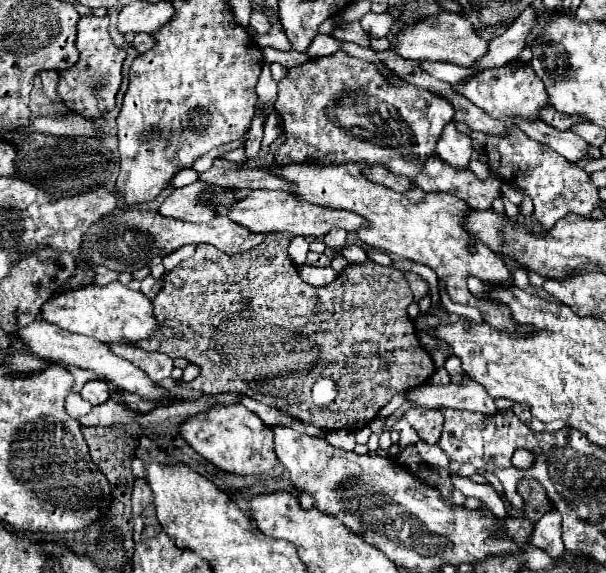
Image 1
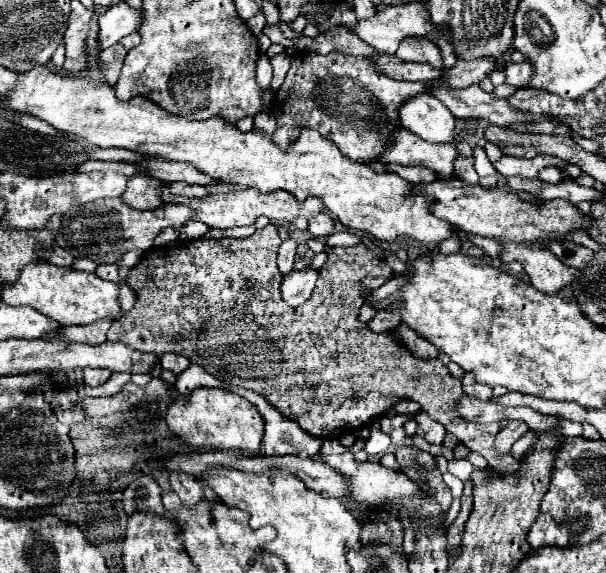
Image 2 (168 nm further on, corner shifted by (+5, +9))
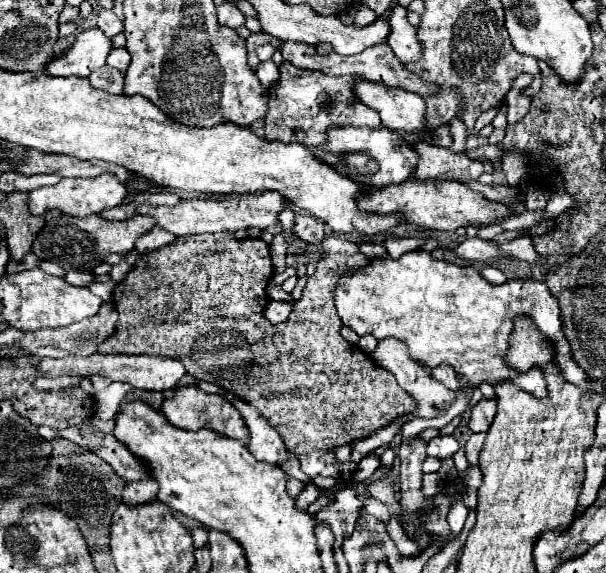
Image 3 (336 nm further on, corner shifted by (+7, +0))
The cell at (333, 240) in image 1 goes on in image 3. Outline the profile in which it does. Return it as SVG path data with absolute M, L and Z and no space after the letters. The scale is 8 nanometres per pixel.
M297 213L295 215L295 225L293 225L293 235L299 237L305 243L321 243L325 237L323 231L323 223L317 221L315 217L307 215L307 213Z

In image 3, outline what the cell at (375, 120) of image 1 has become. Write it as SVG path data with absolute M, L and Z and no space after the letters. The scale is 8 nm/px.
M281 63L279 81L269 89L269 111L265 115L265 139L283 143L319 145L327 139L327 127L381 127L379 113L363 105L353 93L351 77L329 77L319 71Z

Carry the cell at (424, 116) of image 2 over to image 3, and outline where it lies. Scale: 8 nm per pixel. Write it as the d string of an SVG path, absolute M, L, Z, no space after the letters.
M353 77L353 83L355 97L359 97L367 107L377 109L385 127L427 135L423 97L407 93L405 89L387 89L387 85L379 85L363 77Z

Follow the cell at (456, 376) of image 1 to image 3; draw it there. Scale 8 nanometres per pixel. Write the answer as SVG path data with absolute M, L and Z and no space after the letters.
M483 399L481 403L477 403L477 405L471 409L469 429L471 429L473 433L487 433L493 417L495 417L495 401L493 401L493 399Z

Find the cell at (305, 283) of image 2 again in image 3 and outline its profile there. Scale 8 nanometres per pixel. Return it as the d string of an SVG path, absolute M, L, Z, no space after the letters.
M269 301L267 303L267 307L265 307L265 317L267 317L267 321L271 321L271 323L283 323L283 321L287 321L287 317L289 317L289 313L291 313L291 305L289 303L283 303L283 301Z

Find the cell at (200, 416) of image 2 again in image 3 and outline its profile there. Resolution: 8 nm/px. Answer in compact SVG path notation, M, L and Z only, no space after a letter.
M197 385L177 387L173 395L165 397L161 411L169 419L169 423L179 427L179 429L199 431L199 427L209 427L209 429L225 435L225 437L231 437L231 439L237 439L237 441L243 441L243 443L249 441L249 429L247 429L243 417L239 415L239 411L221 395L209 395L209 393L201 391Z

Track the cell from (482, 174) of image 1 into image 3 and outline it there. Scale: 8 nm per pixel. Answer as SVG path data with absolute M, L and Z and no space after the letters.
M419 141L419 145L425 145L425 151L421 147L421 161L419 161L419 173L415 173L417 179L451 179L451 181L475 181L481 173L493 173L491 163L469 159L467 155L453 153L451 149L429 145L427 141Z

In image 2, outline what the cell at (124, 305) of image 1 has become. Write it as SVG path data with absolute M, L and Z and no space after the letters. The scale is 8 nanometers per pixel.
M49 262L27 264L15 284L1 288L1 300L9 306L31 306L61 326L83 326L97 320L117 320L123 316L119 304L119 286L115 282L103 280L93 272L59 268Z

